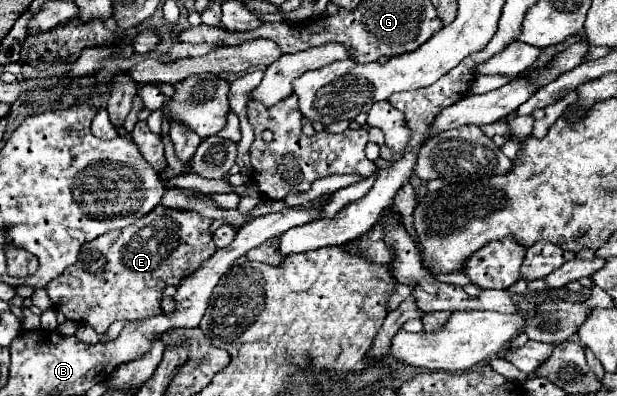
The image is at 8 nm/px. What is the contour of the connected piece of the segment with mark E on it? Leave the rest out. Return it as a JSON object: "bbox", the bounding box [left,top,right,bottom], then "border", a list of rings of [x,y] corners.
{"bbox":[46,206,216,334],"border":[[[158,206],[152,212],[148,212],[142,220],[138,220],[138,224],[132,224],[118,232],[108,232],[98,236],[90,244],[82,246],[76,264],[72,264],[68,272],[62,272],[60,278],[54,278],[46,286],[52,306],[60,310],[66,316],[66,320],[92,326],[98,334],[104,334],[108,326],[116,320],[140,322],[158,316],[162,312],[160,308],[162,288],[168,284],[178,286],[182,276],[194,272],[202,264],[202,260],[206,260],[210,254],[216,252],[216,244],[208,232],[210,224],[212,220],[206,220],[200,214]]]}

